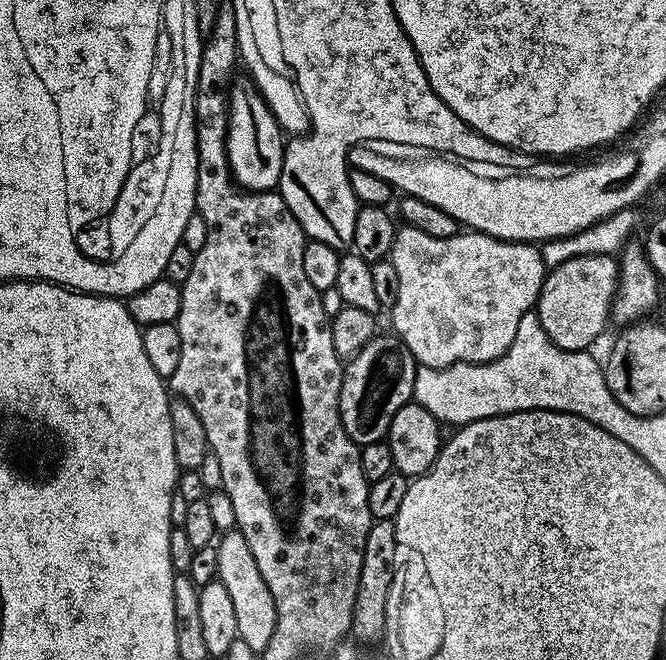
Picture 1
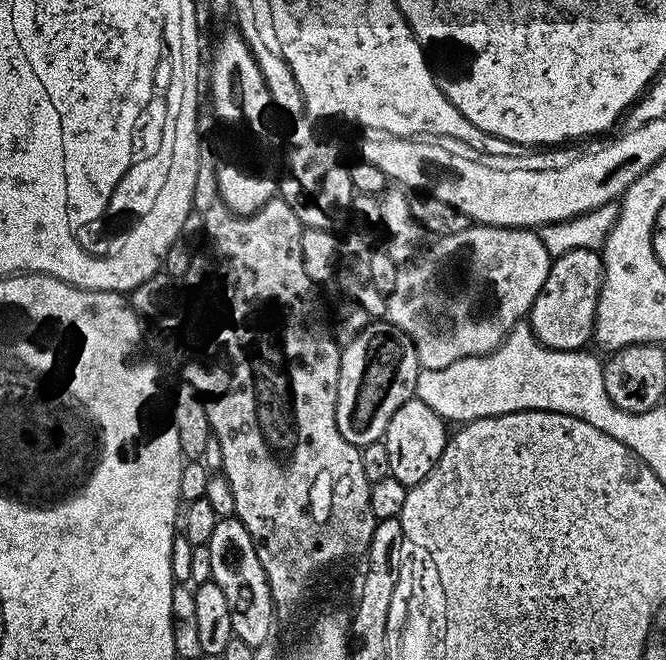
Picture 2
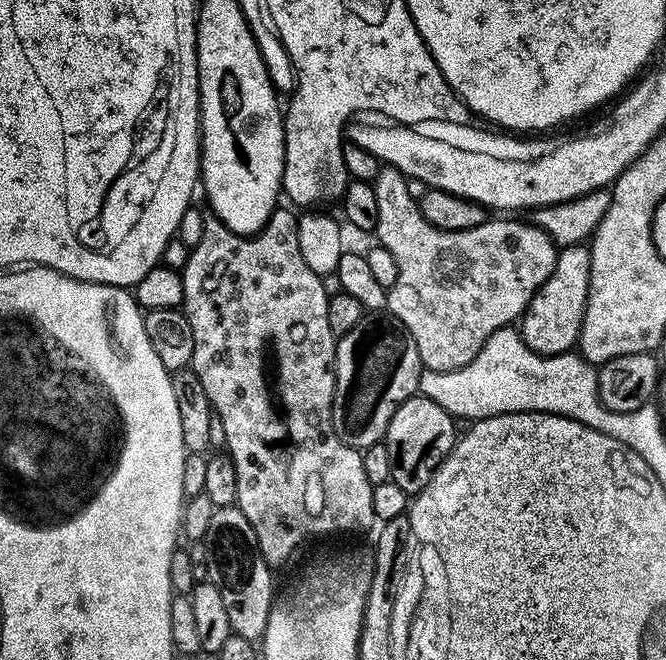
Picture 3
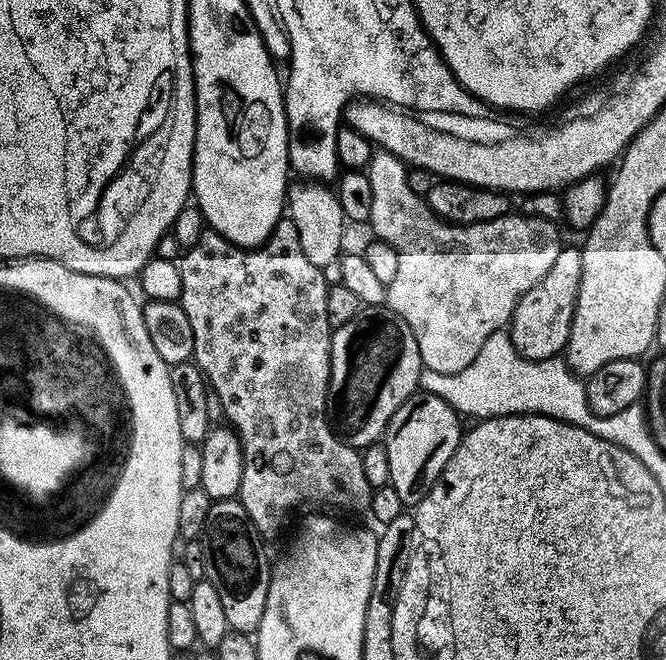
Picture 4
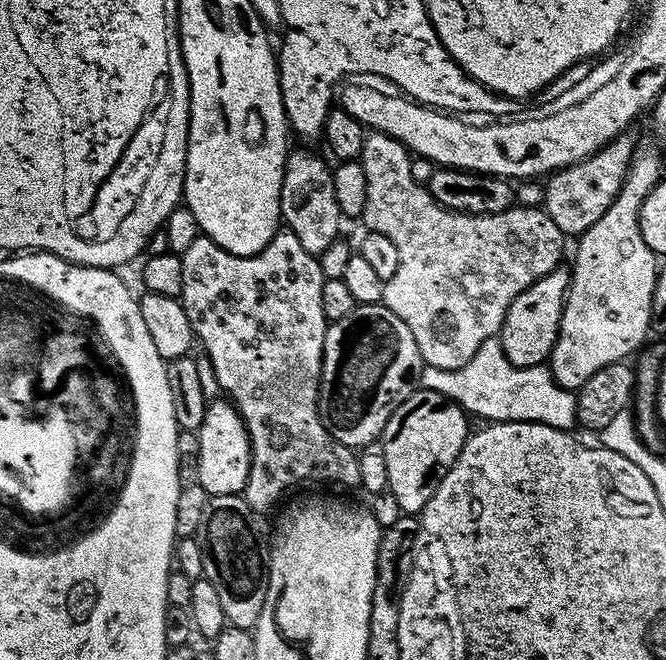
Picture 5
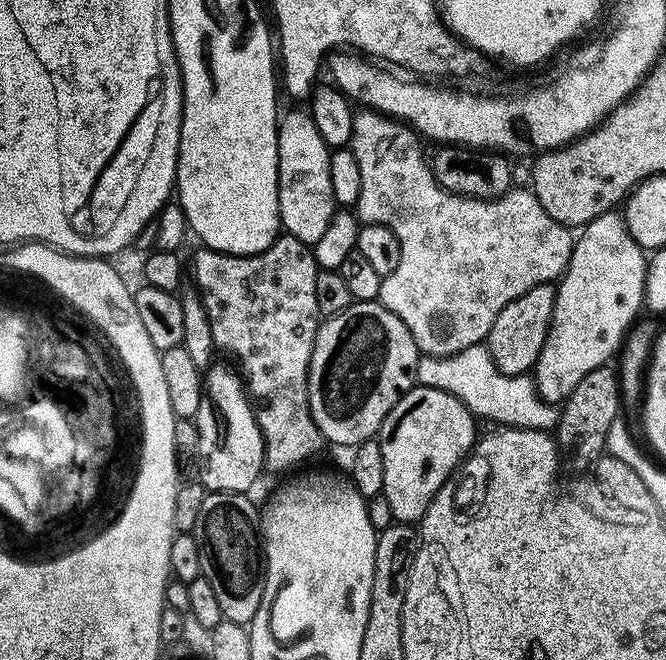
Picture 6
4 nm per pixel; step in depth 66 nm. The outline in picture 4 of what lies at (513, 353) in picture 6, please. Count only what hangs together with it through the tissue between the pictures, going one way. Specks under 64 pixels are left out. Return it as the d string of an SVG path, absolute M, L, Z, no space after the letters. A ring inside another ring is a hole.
M561 247L558 258L554 258L554 266L550 266L546 278L542 278L538 286L530 286L530 290L526 290L526 294L522 294L520 301L514 306L514 314L506 331L518 354L522 354L526 360L554 360L567 349L578 286L581 282L580 248Z

